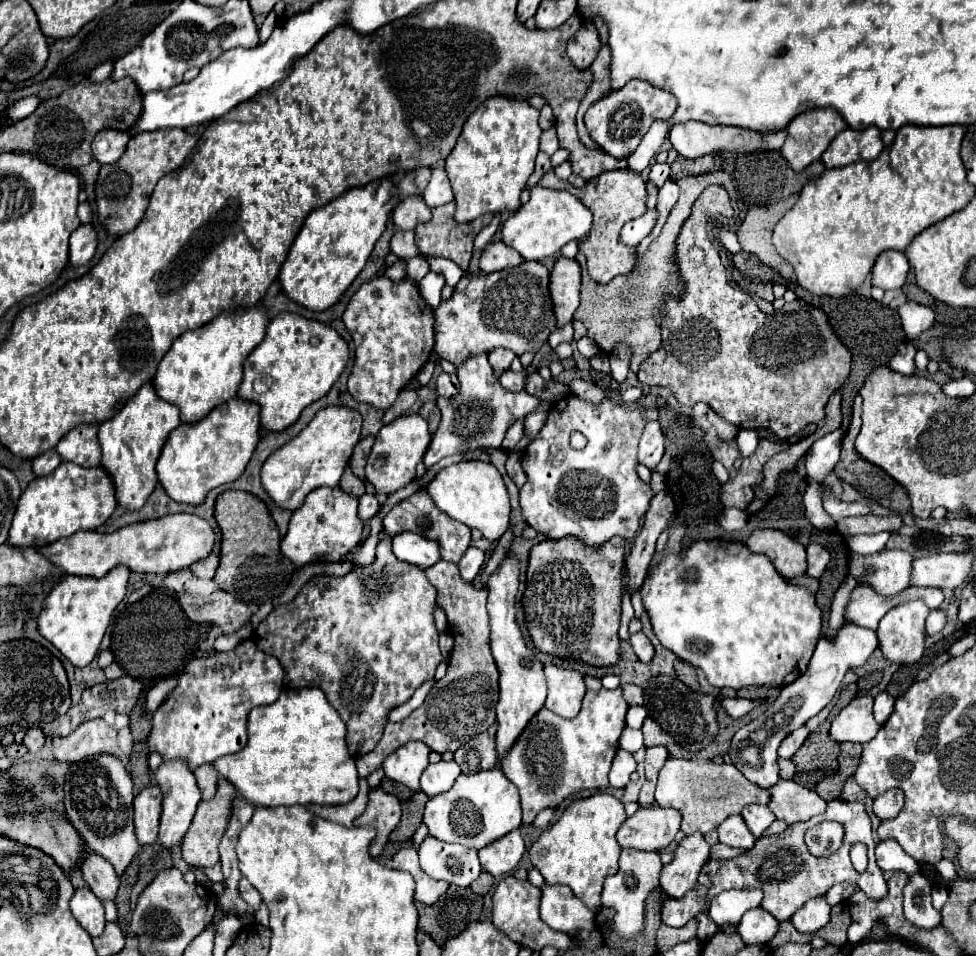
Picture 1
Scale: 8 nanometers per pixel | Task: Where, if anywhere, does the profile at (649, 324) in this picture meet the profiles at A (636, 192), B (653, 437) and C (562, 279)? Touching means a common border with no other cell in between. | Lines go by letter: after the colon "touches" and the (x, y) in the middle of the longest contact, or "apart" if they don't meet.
A: touches (589, 273)
B: apart
C: touches (580, 286)

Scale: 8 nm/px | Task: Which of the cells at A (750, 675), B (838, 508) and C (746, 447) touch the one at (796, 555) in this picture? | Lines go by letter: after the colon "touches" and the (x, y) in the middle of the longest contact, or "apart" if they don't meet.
A: touches (769, 559)
B: apart
C: apart

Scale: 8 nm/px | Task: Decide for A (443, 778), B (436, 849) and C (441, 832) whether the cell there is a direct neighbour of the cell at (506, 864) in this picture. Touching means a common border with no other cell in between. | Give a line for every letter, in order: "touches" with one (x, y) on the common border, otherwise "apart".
A: apart
B: touches (479, 861)
C: touches (499, 838)

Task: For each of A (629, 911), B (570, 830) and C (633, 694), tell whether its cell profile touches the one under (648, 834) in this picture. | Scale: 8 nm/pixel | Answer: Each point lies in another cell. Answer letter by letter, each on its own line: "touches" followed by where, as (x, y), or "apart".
A: touches (641, 850)
B: touches (617, 832)
C: apart

